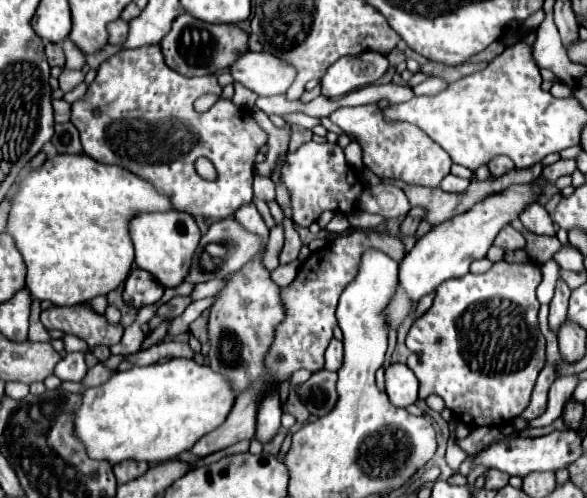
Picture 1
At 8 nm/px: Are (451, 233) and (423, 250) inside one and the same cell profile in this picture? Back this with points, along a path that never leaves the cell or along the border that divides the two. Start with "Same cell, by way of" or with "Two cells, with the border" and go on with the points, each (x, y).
Same cell, by way of (437, 244)

